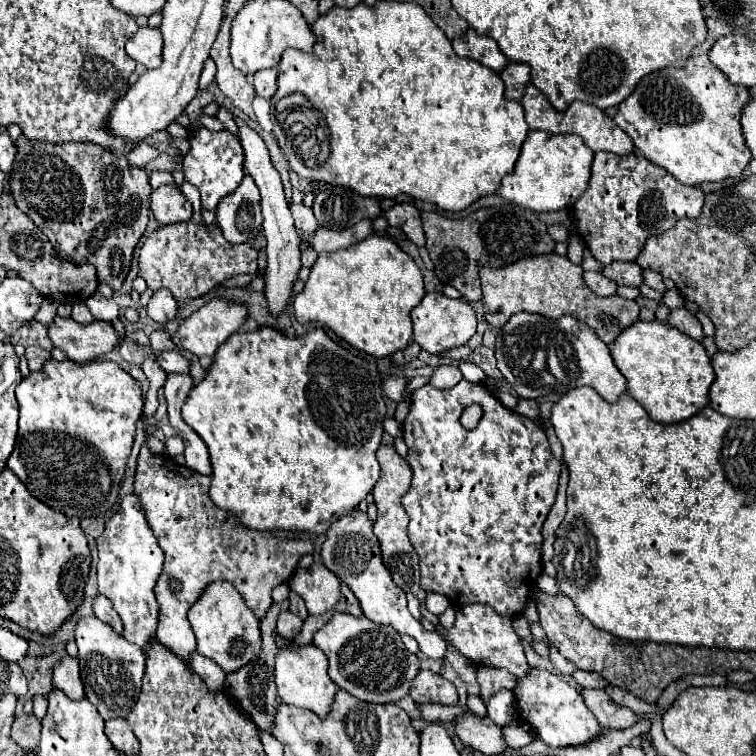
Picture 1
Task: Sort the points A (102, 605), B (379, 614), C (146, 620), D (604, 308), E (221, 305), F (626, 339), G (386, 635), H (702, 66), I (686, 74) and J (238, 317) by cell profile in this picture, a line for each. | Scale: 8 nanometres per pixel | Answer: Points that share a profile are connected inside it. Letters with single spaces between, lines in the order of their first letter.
A
B
C
D
E J
F
G
H I

